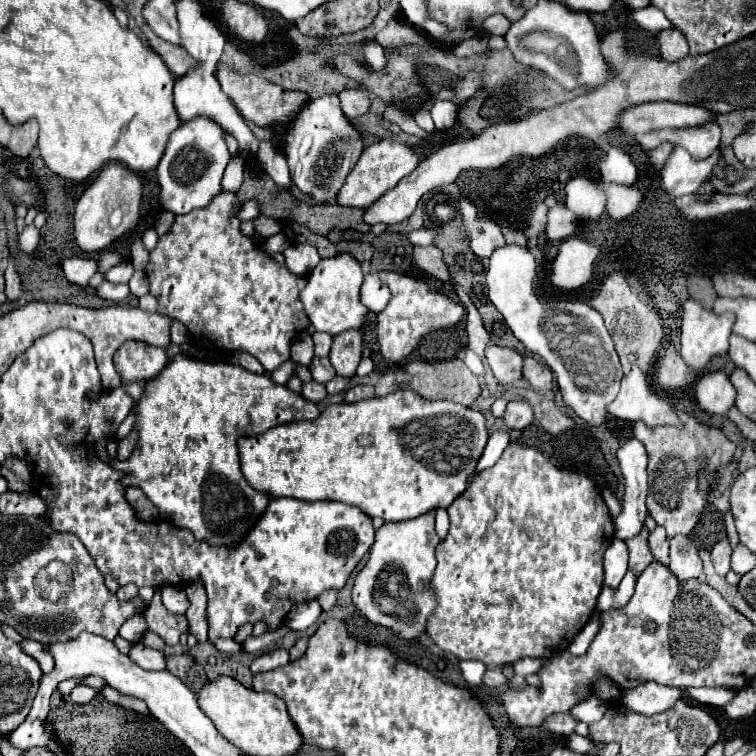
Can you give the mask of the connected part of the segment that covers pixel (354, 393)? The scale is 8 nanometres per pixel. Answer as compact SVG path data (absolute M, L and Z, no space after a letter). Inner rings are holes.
M356 385L346 391L346 403L362 401L362 399L372 399L374 397L374 387L372 385Z

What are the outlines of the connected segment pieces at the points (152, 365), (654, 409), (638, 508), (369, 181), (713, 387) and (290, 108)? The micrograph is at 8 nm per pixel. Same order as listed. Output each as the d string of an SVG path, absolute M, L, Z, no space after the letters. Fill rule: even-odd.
M126 341L114 355L116 371L122 383L150 381L168 365L166 349L150 347L138 341Z
M636 365L628 375L624 375L620 393L608 407L608 413L624 421L644 421L648 427L680 427L680 419L672 411L672 405L648 391L648 379Z
M633 437L618 449L618 461L626 479L626 493L622 499L622 511L614 519L616 527L614 537L626 541L640 533L648 517L648 507L646 507L648 453L644 445Z
M382 139L382 141L370 145L370 147L366 147L362 151L358 163L354 165L354 169L350 171L350 175L344 181L342 189L338 191L336 203L338 205L346 205L346 207L366 209L378 197L382 197L388 189L396 187L400 179L410 175L414 171L414 167L418 167L418 163L420 163L420 157L414 153L414 149L410 145L400 143L396 139Z
M710 371L696 381L696 401L698 405L716 415L726 415L734 405L736 391L724 371Z
M220 65L218 71L216 71L216 77L220 81L222 91L234 103L238 113L246 121L250 121L258 127L270 127L274 123L290 123L292 115L296 115L296 111L300 111L300 107L308 101L308 95L302 93L302 91L286 91L280 85L276 85L276 83L264 79L264 77L240 75L230 65Z

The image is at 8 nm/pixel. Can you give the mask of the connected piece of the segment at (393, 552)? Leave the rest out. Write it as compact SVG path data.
M434 511L408 519L404 523L384 523L376 531L368 563L356 577L352 599L356 611L368 621L388 627L402 639L418 639L426 629L426 619L436 607L436 595L430 589L430 577L436 569L434 549L440 543L434 531Z

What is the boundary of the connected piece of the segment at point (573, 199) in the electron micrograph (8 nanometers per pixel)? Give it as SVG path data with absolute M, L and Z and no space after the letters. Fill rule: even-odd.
M574 175L566 183L566 207L580 219L598 219L606 209L602 183Z

